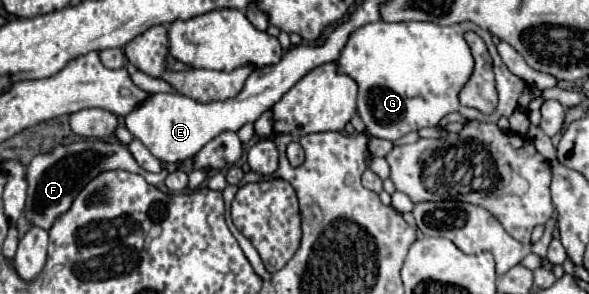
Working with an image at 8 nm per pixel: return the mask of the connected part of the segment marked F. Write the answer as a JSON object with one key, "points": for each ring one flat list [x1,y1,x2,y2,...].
{"points":[[83,139,83,141,73,141,69,145,57,145,49,153,35,155,33,161,25,169,25,181,27,181,27,203,25,203,25,219,31,225,37,225,45,231,51,229,53,221,61,217,63,213,69,211,69,205,75,201,77,193,99,173,103,171,113,171,113,169,125,169,131,173,139,173,147,179,147,183,157,186,165,177,167,171,161,173,149,173,137,165,129,149,119,143,119,141,105,141,105,139]]}

